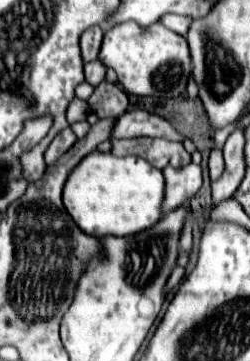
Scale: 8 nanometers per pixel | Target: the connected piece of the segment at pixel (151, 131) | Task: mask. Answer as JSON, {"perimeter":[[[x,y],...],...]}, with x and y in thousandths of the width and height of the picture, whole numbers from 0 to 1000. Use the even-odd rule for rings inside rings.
{"perimeter":[[[572,302],[508,307],[468,324],[436,385],[500,385],[500,380],[660,380],[684,391],[732,391],[732,380],[636,319],[604,319]]]}

